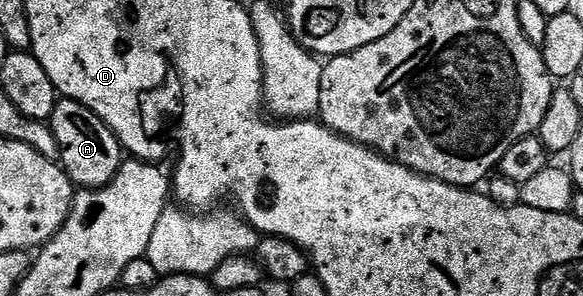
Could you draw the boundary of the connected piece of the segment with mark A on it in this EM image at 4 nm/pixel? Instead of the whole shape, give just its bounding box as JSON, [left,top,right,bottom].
[49,97,125,190]

